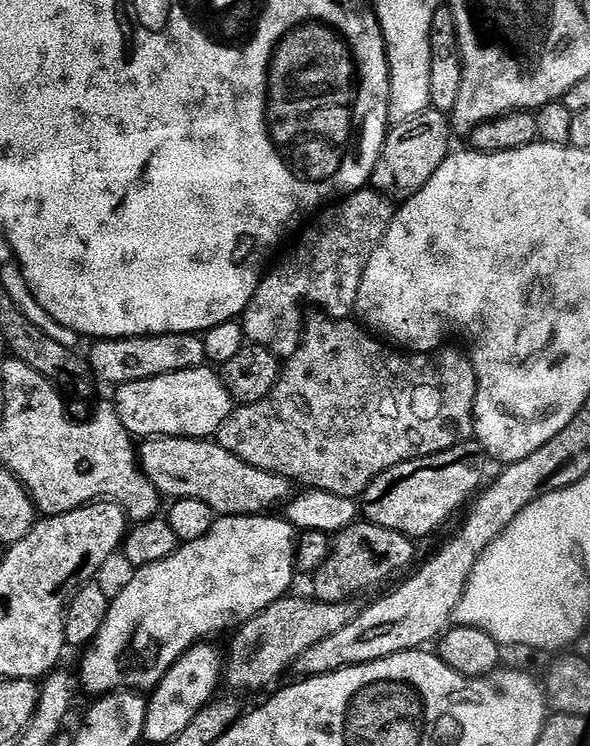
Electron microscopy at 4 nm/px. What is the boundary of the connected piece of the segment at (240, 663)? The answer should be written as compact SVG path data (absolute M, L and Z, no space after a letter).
M295 594L274 602L255 618L241 624L231 637L232 649L228 656L226 652L226 684L236 692L260 692L268 687L271 689L271 684L291 664L293 667L300 656L310 650L310 646L315 646L317 642L322 642L322 638L330 638L330 634L338 634L338 630L350 626L360 610L361 605L356 602L327 604L315 598L303 600Z

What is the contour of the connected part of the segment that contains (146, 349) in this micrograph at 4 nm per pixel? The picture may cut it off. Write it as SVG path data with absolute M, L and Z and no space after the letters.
M171 332L161 336L123 336L121 340L96 340L92 353L86 360L97 381L111 386L142 382L146 378L158 378L162 374L174 374L178 370L194 370L205 367L207 356L204 341L191 332Z

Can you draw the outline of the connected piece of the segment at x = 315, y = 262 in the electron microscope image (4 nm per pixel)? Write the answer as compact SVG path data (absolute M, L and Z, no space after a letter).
M361 190L328 207L301 234L296 249L260 281L242 317L245 337L251 343L275 349L300 304L313 304L313 309L334 320L347 320L355 313L362 274L390 226L394 204L377 190Z

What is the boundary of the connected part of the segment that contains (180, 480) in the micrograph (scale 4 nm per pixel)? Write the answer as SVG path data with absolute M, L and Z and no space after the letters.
M153 436L141 444L144 445L139 445L138 448L140 468L161 494L168 498L198 498L198 502L206 502L206 506L210 506L220 516L268 514L276 510L279 504L287 505L293 495L293 481L242 462L242 458L230 454L230 450L226 450L219 442L213 442L211 439L187 440L184 436Z

